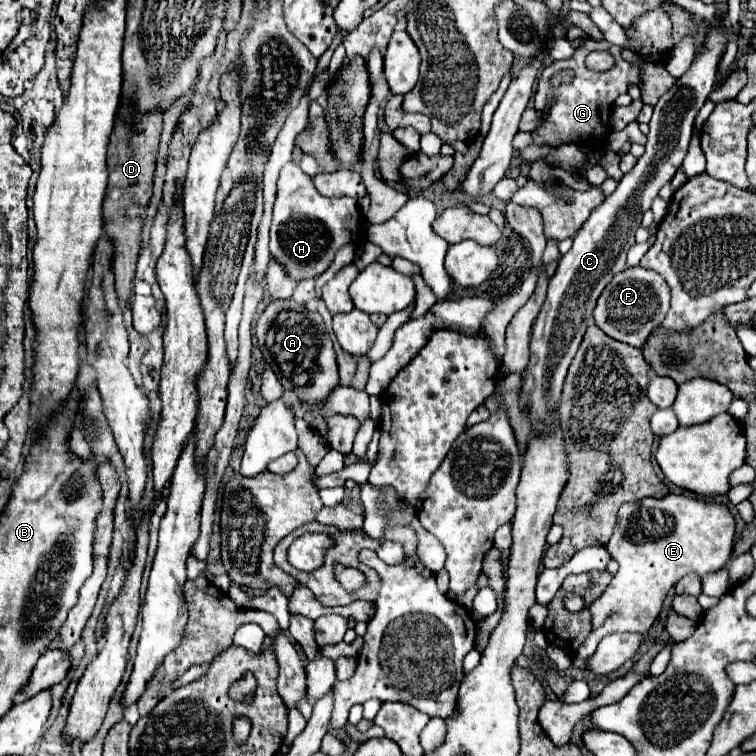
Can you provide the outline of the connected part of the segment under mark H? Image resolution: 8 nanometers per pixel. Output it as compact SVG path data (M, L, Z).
M287 162L277 180L277 200L273 206L273 222L271 222L271 242L269 250L273 258L279 258L287 266L287 272L295 280L315 278L323 274L335 252L349 242L359 244L365 236L367 220L357 208L353 198L323 198L313 186L311 178L293 162Z

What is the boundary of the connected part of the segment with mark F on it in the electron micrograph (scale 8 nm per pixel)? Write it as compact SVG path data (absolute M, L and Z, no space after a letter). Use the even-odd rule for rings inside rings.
M633 266L623 272L619 272L603 290L603 294L597 300L593 318L595 324L611 338L641 348L647 334L655 330L663 322L663 316L669 310L669 298L671 290L669 284L655 274L655 270L647 270L643 266Z

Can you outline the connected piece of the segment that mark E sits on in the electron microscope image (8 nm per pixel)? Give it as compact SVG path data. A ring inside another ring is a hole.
M667 494L665 498L643 498L633 504L623 504L617 512L617 524L613 530L611 540L605 544L607 552L619 562L619 572L613 576L607 590L589 604L589 612L593 618L593 630L587 636L587 640L579 646L577 658L573 660L577 666L583 666L585 658L591 656L597 648L597 642L601 642L603 636L613 632L639 632L647 634L651 624L657 620L665 596L671 592L671 588L691 572L697 572L699 576L705 576L709 572L721 570L731 554L733 554L733 542L735 542L735 522L733 514L723 504L705 504L701 500L693 500L679 494Z

